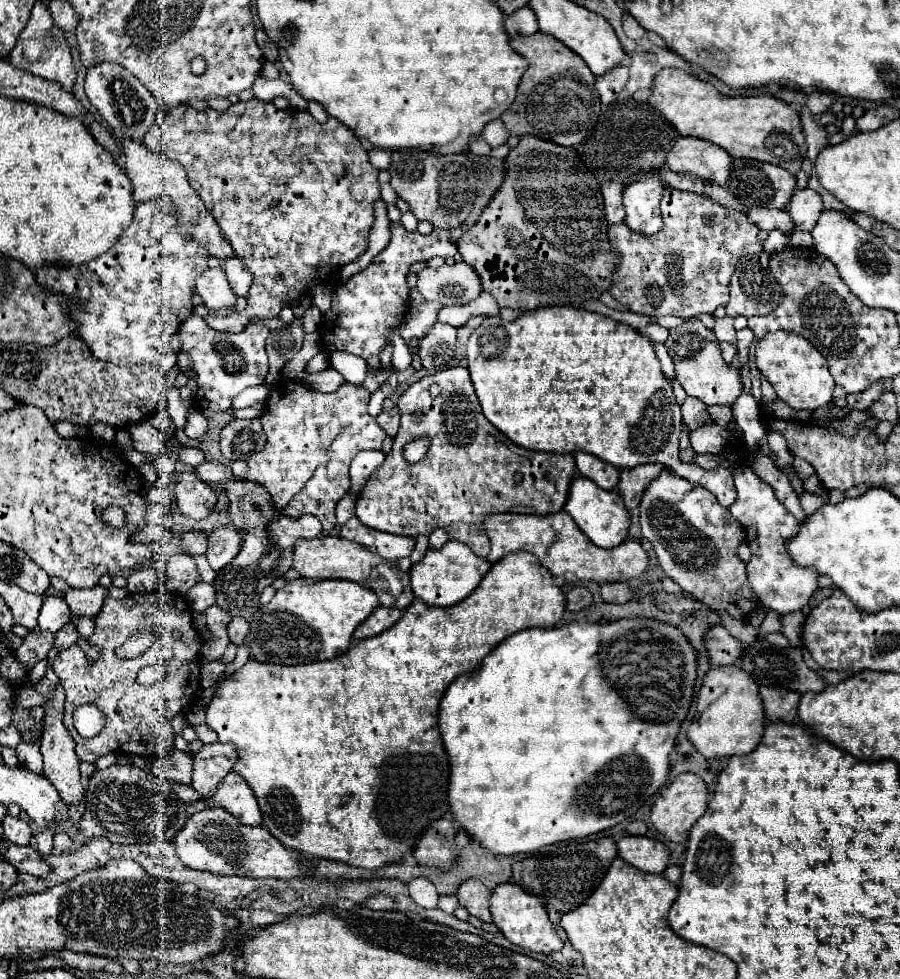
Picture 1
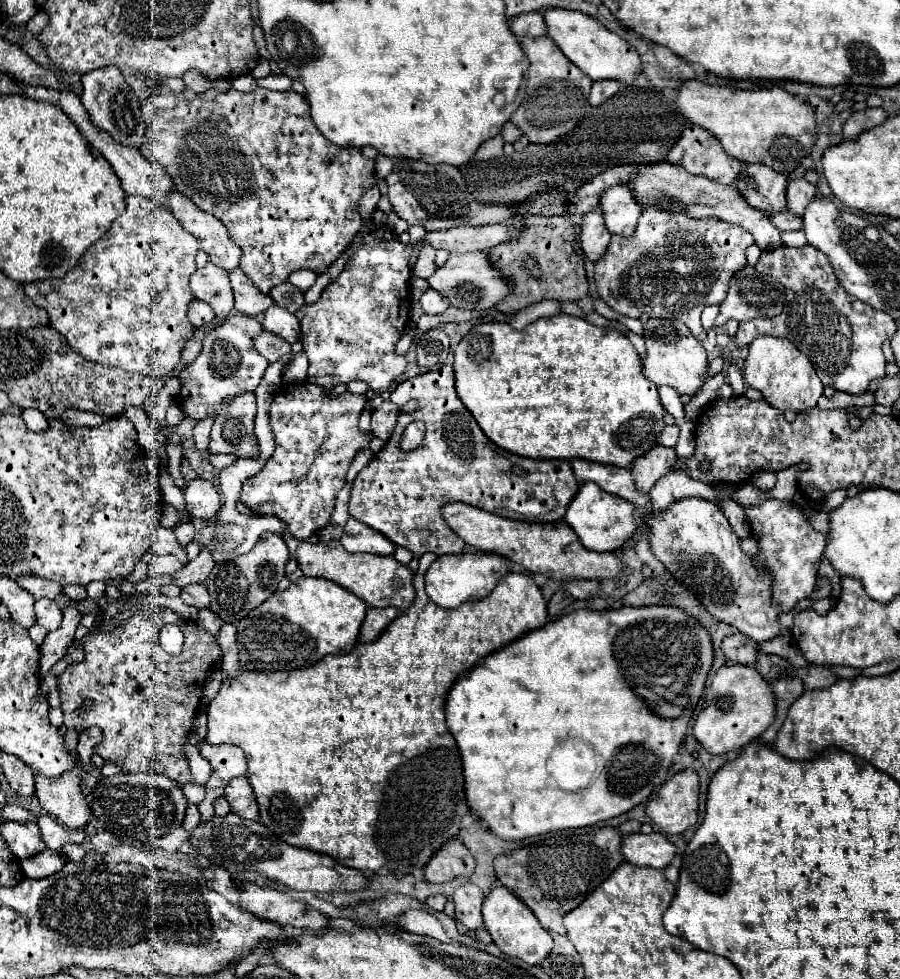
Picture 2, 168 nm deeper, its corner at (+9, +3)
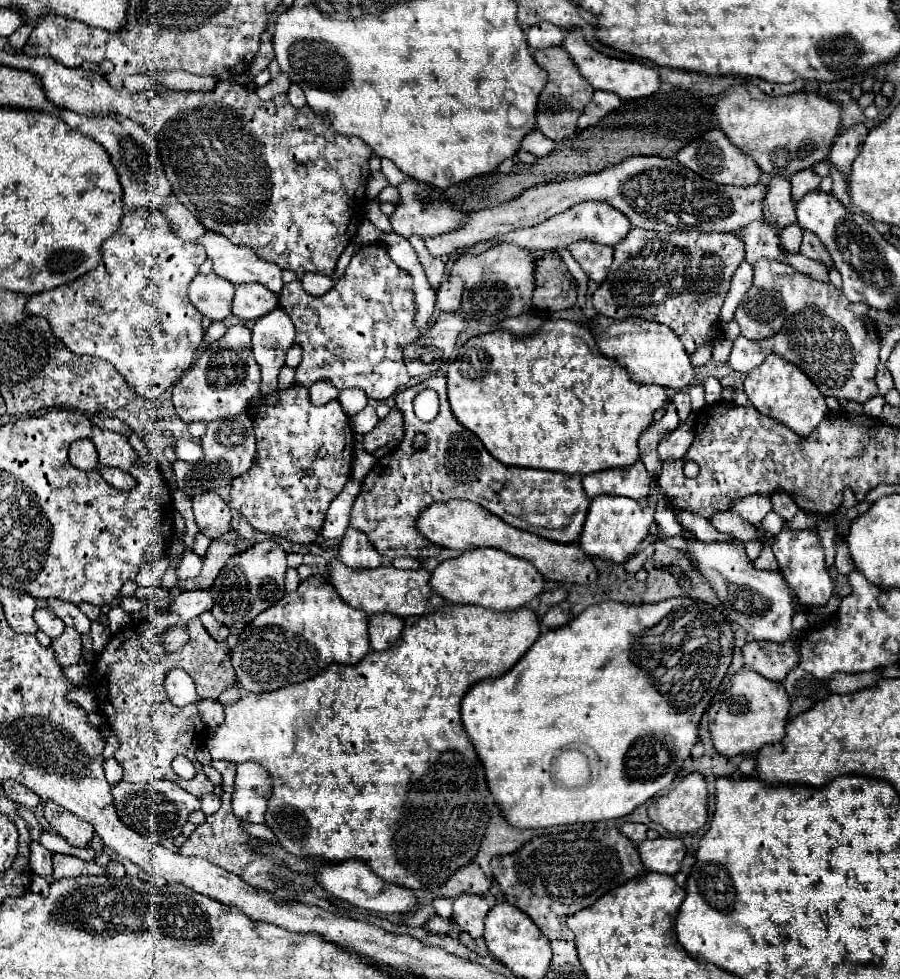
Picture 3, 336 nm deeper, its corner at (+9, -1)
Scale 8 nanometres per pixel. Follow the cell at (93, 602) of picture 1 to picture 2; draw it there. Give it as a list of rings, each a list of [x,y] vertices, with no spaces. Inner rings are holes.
[[[76,601],[64,609],[64,619],[60,627],[46,635],[44,643],[40,645],[40,675],[46,675],[50,667],[60,661],[66,653],[66,647],[74,641],[74,631],[80,625],[80,611],[76,607]]]

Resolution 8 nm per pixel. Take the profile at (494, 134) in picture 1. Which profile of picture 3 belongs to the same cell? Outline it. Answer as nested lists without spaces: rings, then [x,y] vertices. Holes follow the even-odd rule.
[[[532,131],[532,135],[528,133],[528,135],[524,137],[522,149],[524,149],[524,151],[530,151],[530,153],[534,153],[534,155],[538,155],[538,157],[546,157],[546,155],[550,155],[552,151],[558,149],[558,143],[550,141],[550,139],[544,137],[540,131]]]

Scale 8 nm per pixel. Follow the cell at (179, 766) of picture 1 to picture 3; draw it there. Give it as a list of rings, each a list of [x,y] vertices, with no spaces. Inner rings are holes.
[[[206,795],[206,797],[202,797],[202,811],[204,811],[206,815],[216,813],[218,809],[220,809],[220,799],[218,799],[216,795]]]

